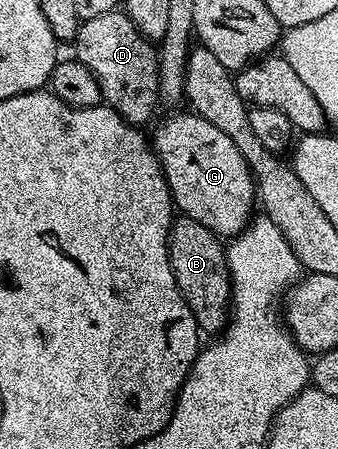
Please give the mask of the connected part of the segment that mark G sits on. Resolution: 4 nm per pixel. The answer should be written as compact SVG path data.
M172 114L160 122L154 138L154 153L164 170L164 179L172 194L172 205L183 217L198 220L218 236L242 233L254 216L252 202L257 201L256 183L242 152L210 120L200 114Z

